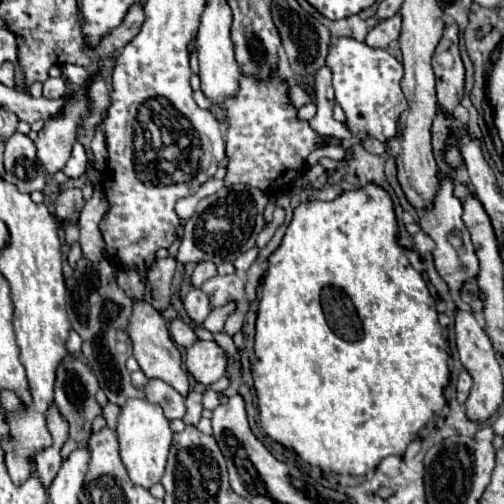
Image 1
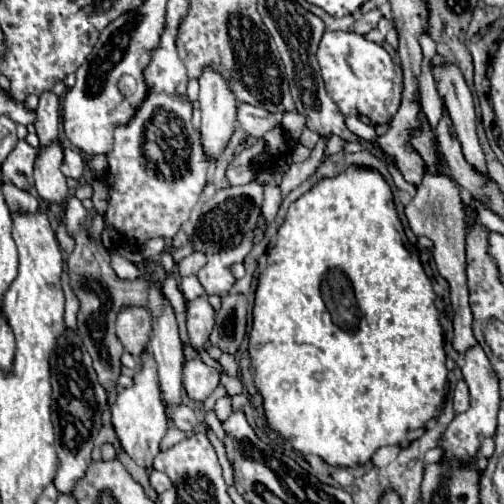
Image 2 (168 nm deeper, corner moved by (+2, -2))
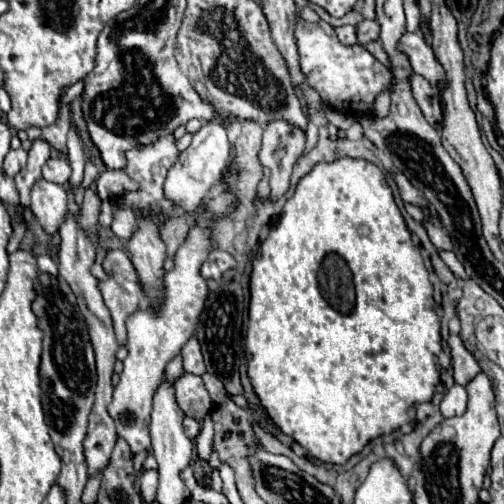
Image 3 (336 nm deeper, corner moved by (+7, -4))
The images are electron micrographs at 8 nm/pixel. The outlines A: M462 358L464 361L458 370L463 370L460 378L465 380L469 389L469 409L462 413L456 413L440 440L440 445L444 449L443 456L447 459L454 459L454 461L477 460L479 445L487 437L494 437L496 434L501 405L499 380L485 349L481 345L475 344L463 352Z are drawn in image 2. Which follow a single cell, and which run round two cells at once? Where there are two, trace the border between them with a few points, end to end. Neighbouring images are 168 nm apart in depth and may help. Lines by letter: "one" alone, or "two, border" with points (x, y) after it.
A: one

